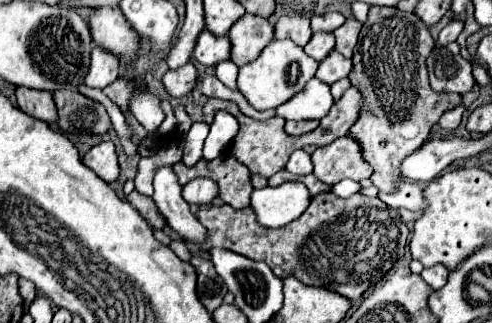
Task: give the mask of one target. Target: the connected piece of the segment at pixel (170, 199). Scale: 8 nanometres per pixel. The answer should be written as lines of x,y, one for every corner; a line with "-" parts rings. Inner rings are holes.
163,165
157,169
153,187
155,187
153,201
159,213
167,219
167,225
175,229
183,239
189,239
189,243
193,245
203,243
207,237
207,231
195,219
195,215
189,211
189,205
181,197
181,185
177,183
173,165

